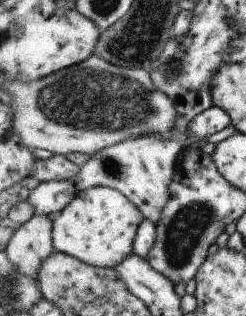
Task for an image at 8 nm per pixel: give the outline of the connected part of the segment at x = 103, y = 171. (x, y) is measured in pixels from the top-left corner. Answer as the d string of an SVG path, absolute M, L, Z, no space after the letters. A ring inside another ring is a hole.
M159 136L130 138L112 148L92 154L81 167L81 172L69 180L74 181L82 192L96 186L116 188L142 210L146 220L158 224L171 200L171 186L184 150L184 142L176 139L167 140Z

